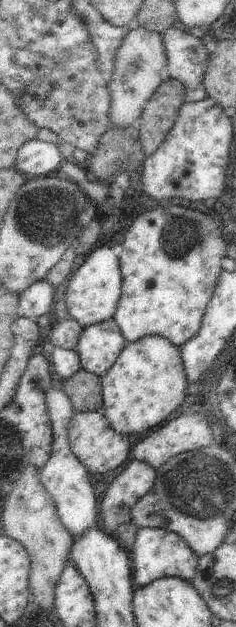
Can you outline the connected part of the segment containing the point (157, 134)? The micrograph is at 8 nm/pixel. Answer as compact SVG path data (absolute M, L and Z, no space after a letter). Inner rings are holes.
M165 78L143 109L139 142L148 159L163 144L184 103L185 87L177 79Z

